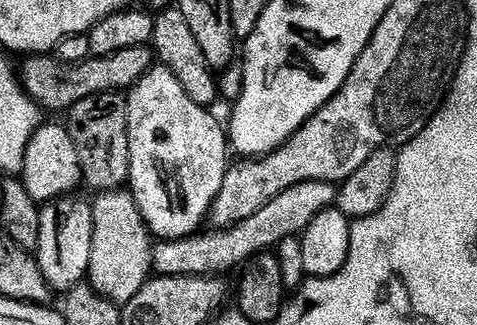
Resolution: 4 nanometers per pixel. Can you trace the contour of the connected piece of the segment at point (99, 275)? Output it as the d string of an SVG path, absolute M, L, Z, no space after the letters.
M130 191L101 192L94 199L91 204L93 250L89 254L87 280L107 300L122 306L129 303L133 294L137 294L153 275L153 237Z

